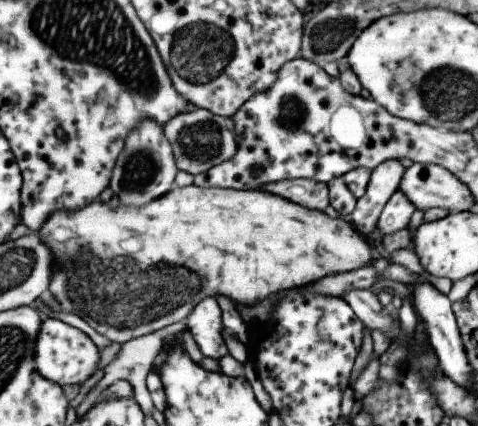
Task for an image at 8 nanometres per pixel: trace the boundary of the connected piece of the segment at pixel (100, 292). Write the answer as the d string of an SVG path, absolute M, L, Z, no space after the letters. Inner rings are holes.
M174 185L168 195L164 195L158 201L152 201L140 209L120 204L117 209L110 209L108 204L98 200L83 207L80 211L58 211L53 213L50 219L45 221L46 227L40 229L42 241L54 251L53 274L49 285L52 296L60 302L62 311L74 313L85 319L93 328L105 335L110 341L119 344L127 341L147 336L162 328L171 326L177 321L186 320L192 310L204 298L219 295L228 297L234 304L241 306L251 306L265 297L282 293L286 290L302 289L308 284L326 276L351 272L373 265L372 251L366 237L364 237L349 221L348 218L332 218L320 210L311 210L303 205L284 199L279 195L274 195L264 190L246 189L235 190L234 188L208 189L198 185L179 188Z

